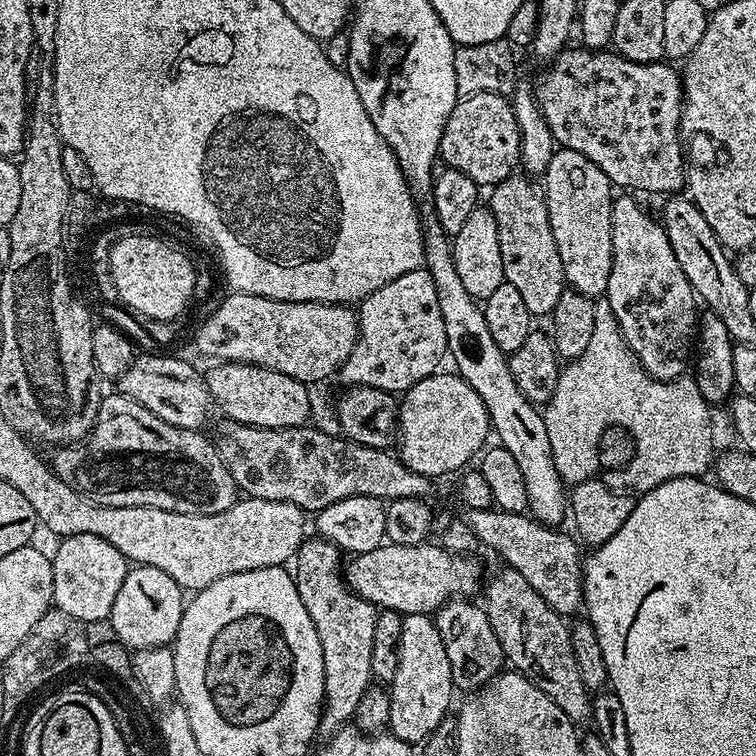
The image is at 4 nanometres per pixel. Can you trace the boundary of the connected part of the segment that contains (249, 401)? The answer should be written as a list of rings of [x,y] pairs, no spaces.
[[[220,362],[206,372],[206,381],[211,396],[211,403],[221,408],[233,424],[249,424],[255,428],[299,428],[309,423],[308,415],[312,412],[312,400],[308,397],[309,385],[298,382],[278,370],[260,368],[257,364],[233,364]]]

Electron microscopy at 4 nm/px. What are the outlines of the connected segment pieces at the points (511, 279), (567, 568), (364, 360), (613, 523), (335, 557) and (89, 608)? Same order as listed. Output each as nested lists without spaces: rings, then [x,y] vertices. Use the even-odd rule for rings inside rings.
[[[513,174],[502,182],[491,185],[492,197],[487,197],[486,206],[494,214],[494,222],[498,222],[498,247],[502,249],[502,270],[507,284],[518,290],[526,310],[530,310],[533,318],[551,317],[554,306],[558,306],[558,298],[566,291],[566,281],[562,270],[562,258],[558,255],[558,242],[554,242],[554,234],[550,230],[550,214],[548,203],[544,197],[543,187],[536,184],[531,175]]]
[[[495,506],[486,510],[467,510],[466,519],[470,530],[478,534],[485,549],[497,552],[507,567],[518,570],[552,609],[562,617],[572,618],[581,611],[584,602],[584,565],[581,545],[571,535],[555,527],[533,520],[522,512],[503,512]]]
[[[423,267],[394,278],[394,282],[386,282],[386,286],[374,290],[374,294],[359,301],[358,319],[360,333],[354,342],[354,350],[350,350],[350,358],[346,358],[338,373],[341,385],[361,384],[393,394],[403,394],[422,382],[422,378],[434,375],[448,356],[446,322],[442,322],[442,310],[438,310],[438,290],[434,290],[434,278],[430,278]]]
[[[607,299],[595,301],[594,331],[586,350],[576,360],[567,361],[561,367],[558,386],[554,386],[554,398],[543,405],[546,435],[550,437],[550,454],[554,454],[554,466],[563,478],[565,485],[580,484],[570,492],[570,520],[576,523],[575,535],[585,545],[595,546],[610,542],[622,522],[630,518],[636,500],[633,497],[619,496],[615,490],[634,490],[636,494],[649,492],[674,478],[705,475],[714,460],[712,452],[712,412],[709,402],[700,393],[695,379],[685,374],[674,380],[656,380],[638,362],[630,346],[622,338],[618,322],[610,310]],[[621,424],[636,439],[635,456],[624,468],[609,468],[601,471],[602,481],[588,480],[598,472],[598,438],[605,428]]]
[[[305,539],[294,557],[294,579],[302,606],[318,630],[324,663],[324,703],[320,714],[321,737],[333,736],[353,719],[362,694],[373,683],[370,650],[374,647],[374,622],[378,611],[348,586],[342,571],[342,553],[328,540]]]
[[[94,534],[65,536],[57,544],[60,545],[56,548],[56,556],[54,552],[51,557],[54,574],[53,605],[85,626],[96,620],[109,619],[114,598],[118,598],[118,590],[122,590],[130,561],[117,548],[110,546],[110,542]]]

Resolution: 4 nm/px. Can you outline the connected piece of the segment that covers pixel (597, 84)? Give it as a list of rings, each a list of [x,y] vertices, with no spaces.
[[[583,46],[572,47],[565,47],[563,52],[552,57],[550,66],[548,66],[552,68],[546,69],[541,74],[540,81],[537,82],[536,89],[534,89],[536,105],[540,107],[542,118],[546,118],[546,126],[550,126],[550,134],[555,138],[557,145],[561,148],[578,150],[578,154],[590,158],[590,162],[594,162],[594,166],[598,166],[598,170],[602,170],[602,174],[606,174],[608,181],[617,189],[631,190],[636,194],[641,194],[640,192],[679,193],[686,184],[686,153],[680,138],[680,114],[684,110],[684,86],[681,73],[677,69],[675,72],[672,69],[675,67],[668,62],[639,64],[638,62],[630,62],[626,57],[612,50],[593,50]]]

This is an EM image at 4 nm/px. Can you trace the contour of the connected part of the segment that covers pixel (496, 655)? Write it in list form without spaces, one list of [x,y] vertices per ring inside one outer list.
[[[464,598],[449,600],[434,614],[438,634],[442,634],[442,646],[446,646],[446,658],[450,658],[452,683],[464,694],[471,694],[484,687],[488,681],[500,675],[505,667],[504,651],[498,642],[498,634],[490,626],[490,618],[479,603]]]

